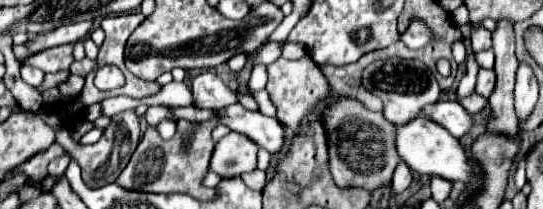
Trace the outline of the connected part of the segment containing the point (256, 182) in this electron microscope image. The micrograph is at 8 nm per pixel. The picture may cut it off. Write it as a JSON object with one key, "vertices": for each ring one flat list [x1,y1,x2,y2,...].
{"vertices":[[253,171,253,173,241,175,241,179,243,179,243,183,247,187,251,187,255,191,261,191,265,187,265,183,267,183,267,173,265,171]]}

